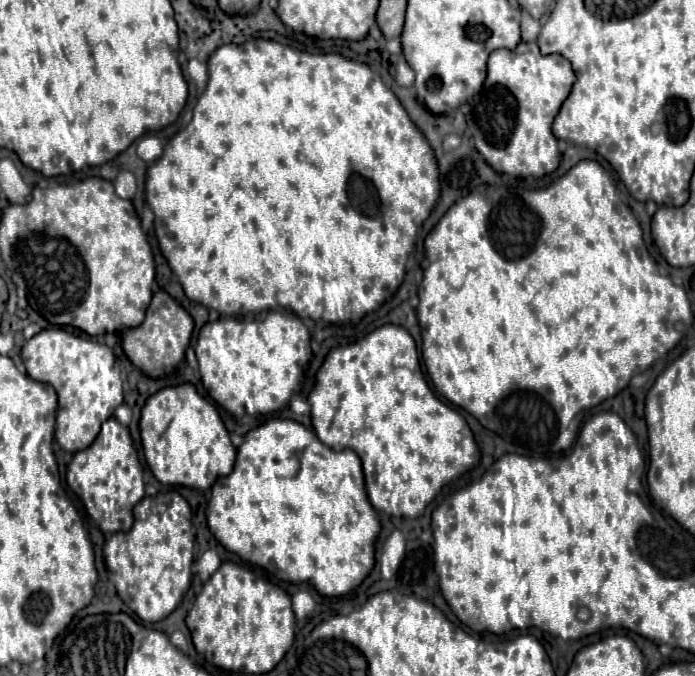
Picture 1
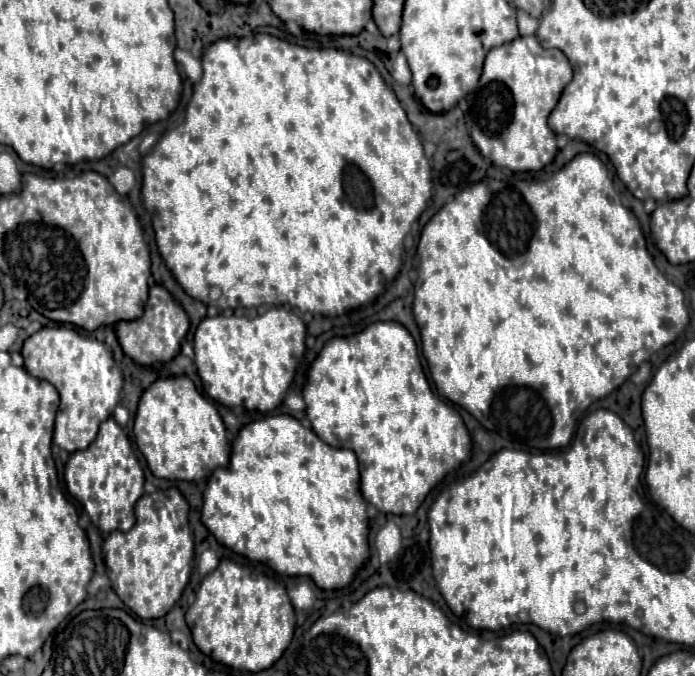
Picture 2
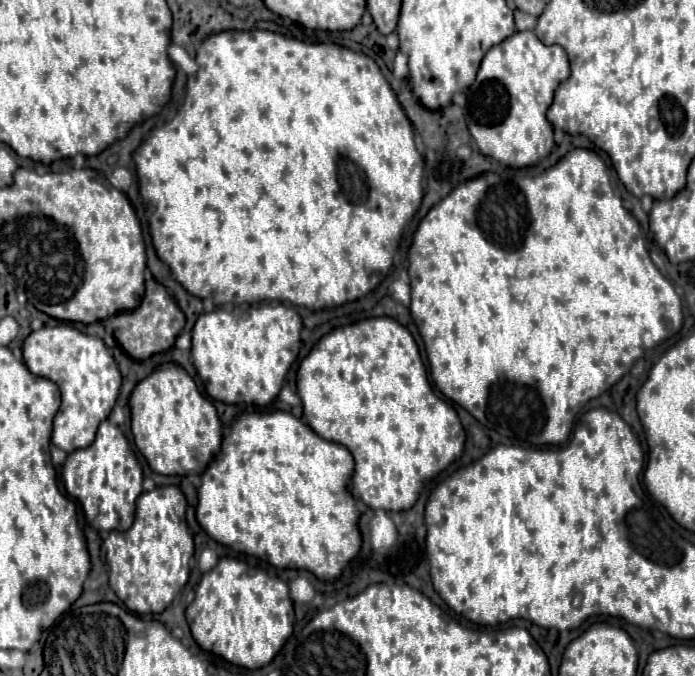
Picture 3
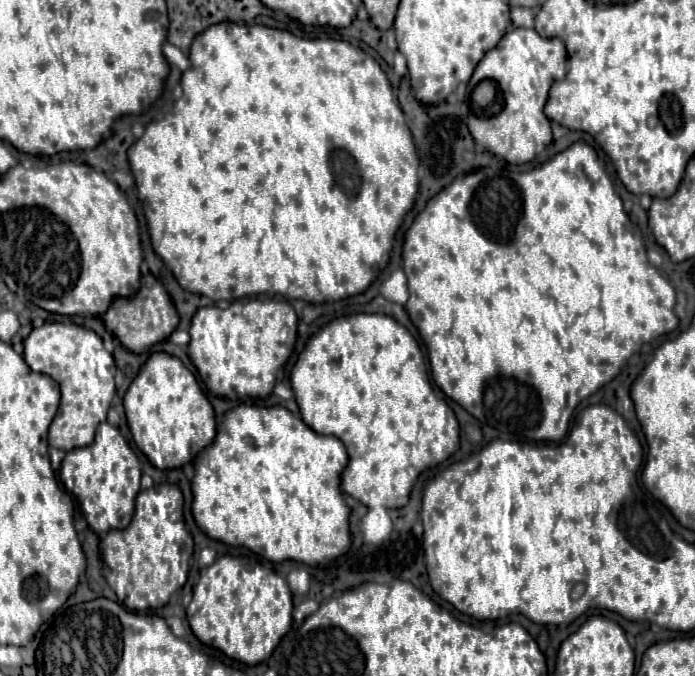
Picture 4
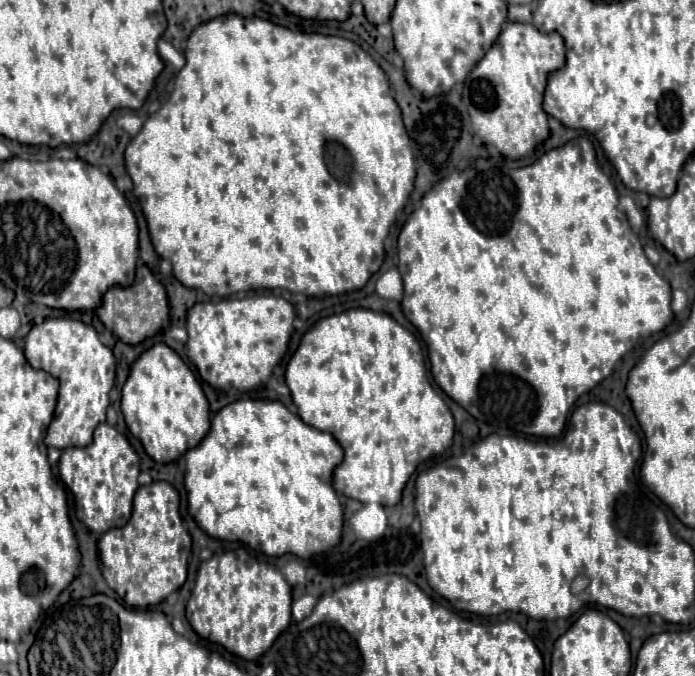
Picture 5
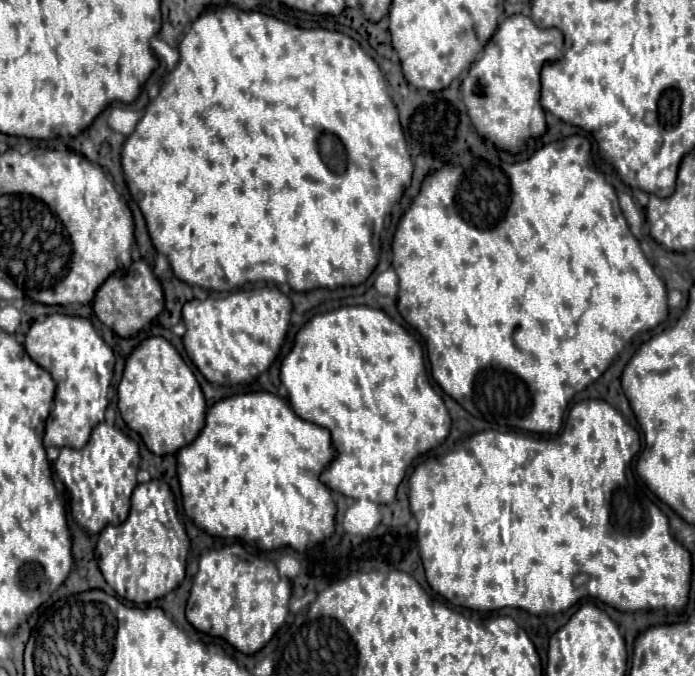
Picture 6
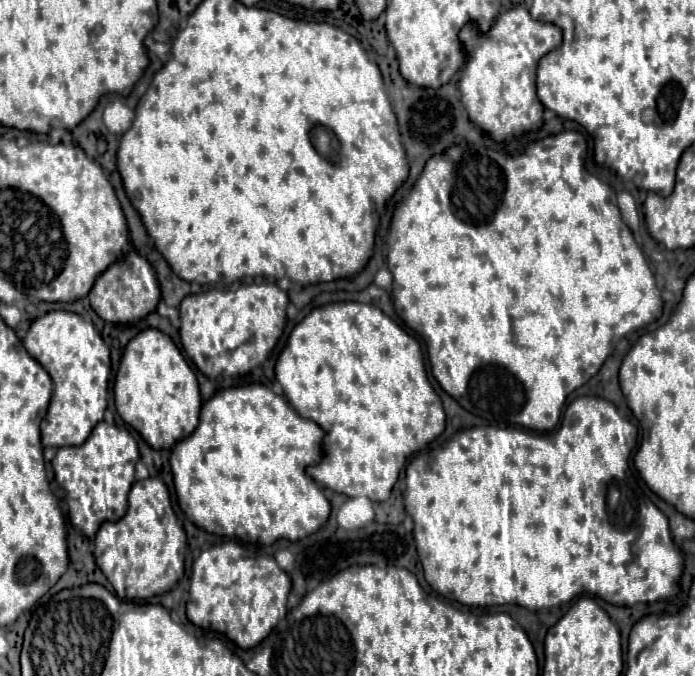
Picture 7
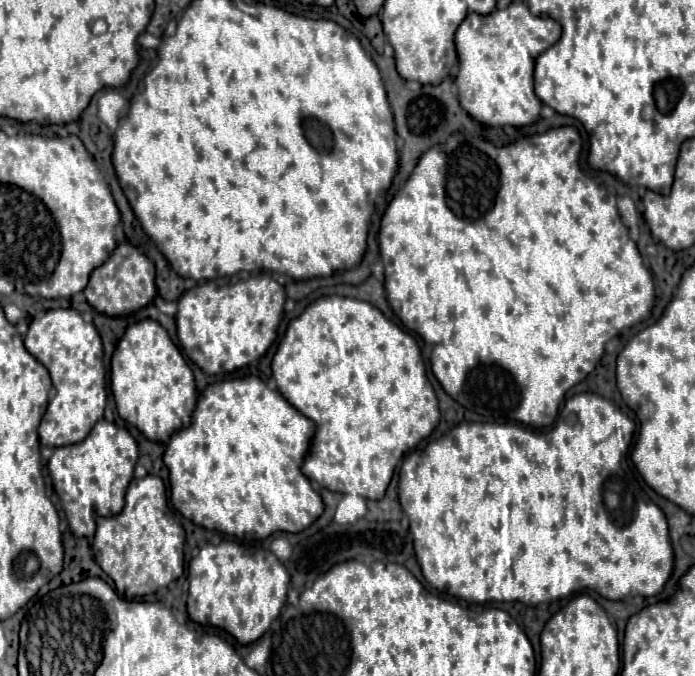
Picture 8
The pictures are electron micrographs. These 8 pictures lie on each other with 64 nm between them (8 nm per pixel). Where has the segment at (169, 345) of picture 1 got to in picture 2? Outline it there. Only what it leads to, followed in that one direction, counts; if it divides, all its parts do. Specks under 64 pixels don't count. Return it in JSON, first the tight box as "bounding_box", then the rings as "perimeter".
{"bounding_box":[114,284,190,366],"perimeter":[[[152,284],[150,286],[150,296],[144,306],[144,314],[136,320],[120,320],[114,324],[118,342],[122,350],[138,364],[150,366],[154,362],[166,362],[174,358],[180,352],[180,344],[190,328],[190,320],[182,306],[170,296],[170,292],[164,286]]]}

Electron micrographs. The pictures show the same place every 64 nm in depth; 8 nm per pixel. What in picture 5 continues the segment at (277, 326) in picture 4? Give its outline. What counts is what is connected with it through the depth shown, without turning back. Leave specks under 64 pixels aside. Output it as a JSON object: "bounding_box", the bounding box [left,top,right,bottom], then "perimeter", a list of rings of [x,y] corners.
{"bounding_box":[186,292,294,390],"perimeter":[[[268,292],[196,302],[186,312],[186,356],[198,368],[202,380],[214,388],[256,390],[270,378],[274,366],[286,354],[294,318],[294,306],[282,296]]]}

